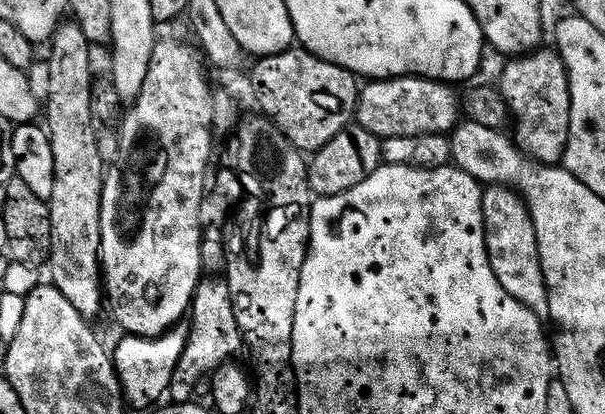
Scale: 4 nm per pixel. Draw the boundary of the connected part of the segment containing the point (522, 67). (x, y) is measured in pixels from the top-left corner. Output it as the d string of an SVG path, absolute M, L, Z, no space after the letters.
M536 49L530 55L521 55L510 60L511 63L499 75L497 88L507 102L510 118L513 120L513 138L516 147L536 163L559 165L566 153L566 143L570 131L570 83L563 59L555 49L543 51Z

